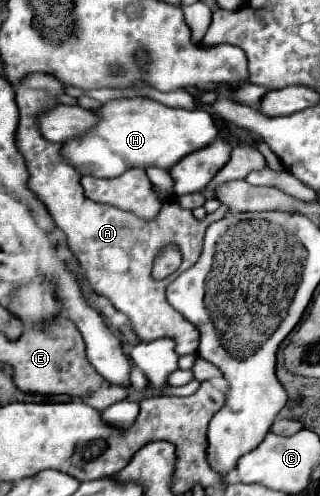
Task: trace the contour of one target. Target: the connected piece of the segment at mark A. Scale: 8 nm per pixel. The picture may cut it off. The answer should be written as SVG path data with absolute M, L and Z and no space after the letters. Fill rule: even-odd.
M26 74L22 84L16 90L16 104L20 108L20 126L16 134L18 148L26 158L26 166L30 172L28 186L30 190L46 204L54 224L66 234L68 246L84 268L84 276L92 290L100 296L106 296L116 310L124 312L130 318L132 330L140 342L150 342L158 338L176 340L176 352L180 356L196 352L200 344L200 332L194 324L190 324L180 312L176 312L166 300L166 286L174 276L182 274L190 266L196 264L202 252L202 238L208 224L218 222L230 214L230 208L218 208L208 214L204 220L196 220L190 210L178 206L174 198L166 198L158 194L164 202L160 214L152 222L144 222L130 212L122 212L108 204L98 204L88 200L80 186L80 174L60 156L60 144L46 142L36 130L36 114L44 108L56 104L56 94L62 92L62 84L50 74ZM166 244L178 244L182 250L180 268L164 278L154 280L150 270L158 250Z

